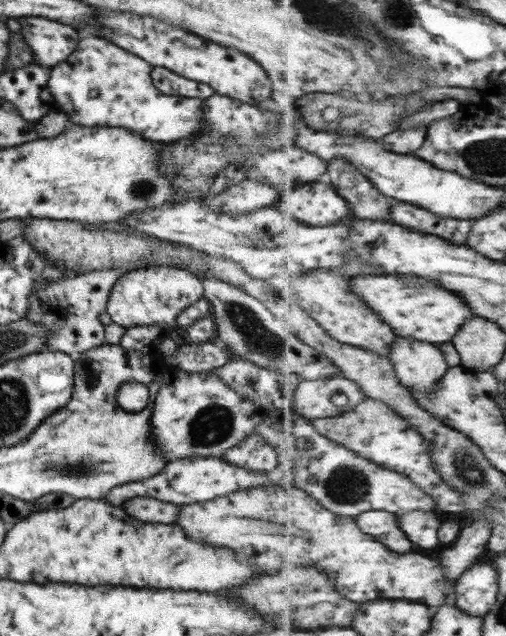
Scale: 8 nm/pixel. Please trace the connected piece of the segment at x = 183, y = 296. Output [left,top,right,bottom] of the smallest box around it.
[104,266,203,328]

